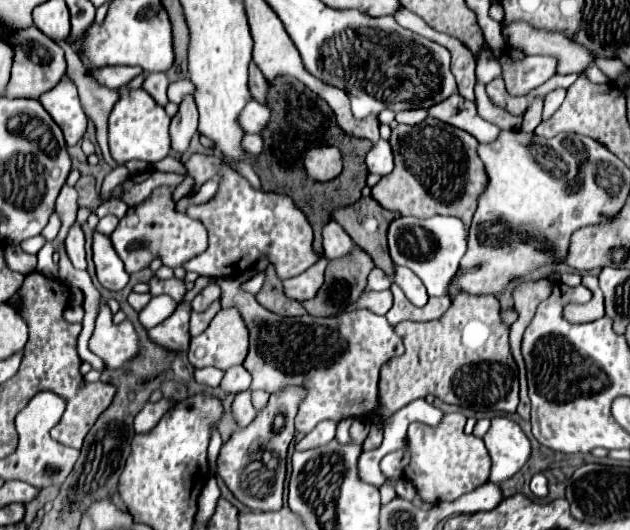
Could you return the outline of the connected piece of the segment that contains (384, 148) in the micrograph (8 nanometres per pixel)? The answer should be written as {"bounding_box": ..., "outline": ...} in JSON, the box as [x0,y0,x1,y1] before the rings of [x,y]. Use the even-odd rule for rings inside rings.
{"bounding_box":[365,140,393,176],"outline":[[[377,140],[371,150],[367,152],[367,158],[365,158],[365,164],[369,168],[371,174],[379,174],[379,176],[385,176],[391,172],[393,168],[393,156],[391,156],[391,148],[387,144],[387,140]]]}

